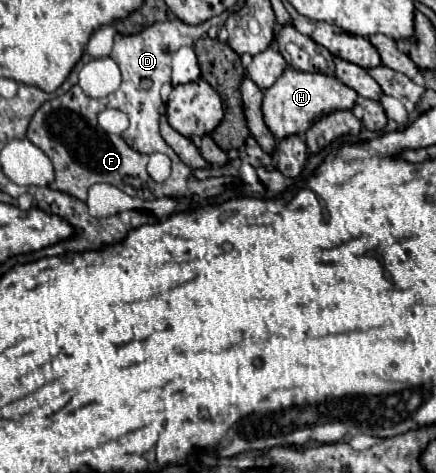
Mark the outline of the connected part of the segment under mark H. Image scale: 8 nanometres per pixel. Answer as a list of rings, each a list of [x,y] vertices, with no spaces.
[[[287,67],[283,71],[281,79],[277,79],[277,83],[273,83],[273,87],[269,87],[269,91],[263,93],[261,109],[263,109],[263,117],[265,117],[269,131],[277,139],[283,139],[289,135],[303,135],[319,117],[323,117],[331,111],[351,109],[355,105],[357,97],[359,95],[351,87],[347,87],[333,75],[305,73],[305,71]]]

